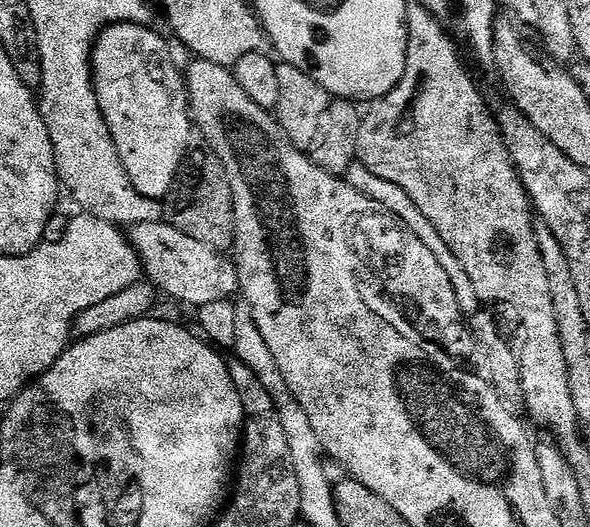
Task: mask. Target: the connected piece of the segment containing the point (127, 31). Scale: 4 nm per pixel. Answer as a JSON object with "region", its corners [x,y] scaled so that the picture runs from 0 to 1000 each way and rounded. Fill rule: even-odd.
{"region":[[[192,44],[168,61],[154,101],[154,140],[161,152],[164,192],[185,237],[205,313],[232,366],[254,378],[281,380],[312,302],[325,277],[327,228],[317,188],[317,152],[307,127],[290,114],[283,82],[254,49],[241,44]]]}

